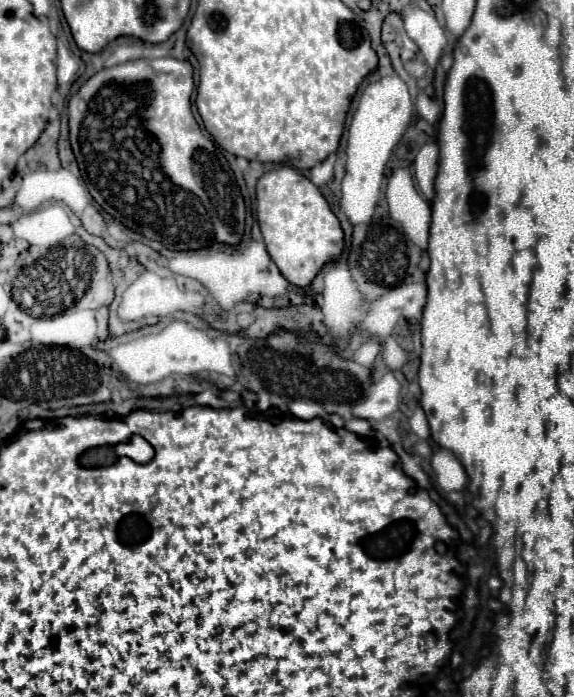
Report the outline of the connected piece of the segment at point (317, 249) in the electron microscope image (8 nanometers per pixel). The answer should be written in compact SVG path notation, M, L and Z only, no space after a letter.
M289 165L273 169L257 181L257 217L273 263L295 287L309 287L323 265L335 261L345 249L341 223L321 191Z

